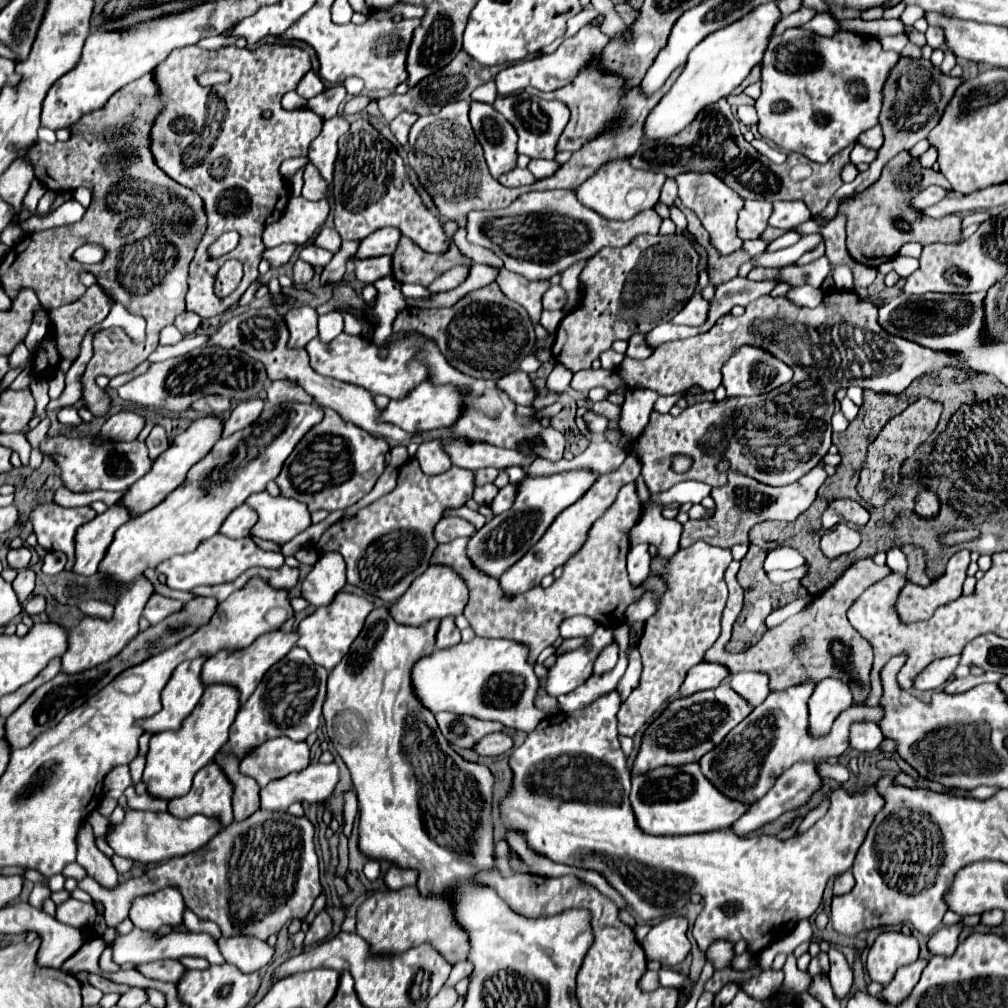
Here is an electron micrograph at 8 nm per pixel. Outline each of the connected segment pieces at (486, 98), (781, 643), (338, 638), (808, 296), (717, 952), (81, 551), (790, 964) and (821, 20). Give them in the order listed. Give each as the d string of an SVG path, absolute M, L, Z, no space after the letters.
M489 81L489 83L481 85L481 87L477 87L477 89L471 93L469 99L471 99L471 101L481 101L481 103L491 103L491 101L495 101L495 99L497 99L495 83Z
M873 559L853 561L853 565L829 589L815 595L813 601L801 613L797 613L797 615L789 617L785 623L769 629L759 639L759 643L755 643L747 651L727 653L725 645L729 641L731 627L744 605L744 590L736 578L739 569L740 562L733 560L725 572L729 599L727 599L727 607L725 607L723 619L721 619L721 635L715 641L715 645L705 653L705 661L723 663L731 669L731 673L749 671L749 669L763 671L771 677L769 687L773 691L787 689L793 683L801 683L805 679L813 679L815 683L819 683L825 677L839 677L839 679L847 681L855 701L865 701L869 695L869 671L871 671L871 663L873 663L873 649L869 641L851 627L851 623L845 617L845 611L869 587L869 583L883 579L891 572L891 569L887 565L873 563Z
M339 593L331 605L327 607L319 607L315 609L307 619L303 619L297 627L299 631L299 641L297 647L303 647L309 651L313 663L325 667L327 671L331 671L349 651L351 643L357 639L357 635L363 629L365 617L373 611L373 603L367 601L365 597L353 595L353 593Z
M803 285L803 287L793 287L785 293L787 299L791 299L793 303L797 303L797 307L817 307L823 299L823 291L821 289L815 289L815 287L809 287L809 285Z
M715 941L715 943L709 947L707 959L713 961L713 967L715 967L715 969L725 969L725 967L729 967L729 963L731 963L731 959L733 959L733 949L729 949L729 947L733 947L733 945L729 945L727 941L723 941L723 943Z
M117 505L97 515L83 527L79 527L75 535L75 573L91 577L99 571L99 563L103 561L107 547L113 541L115 531L131 519L127 507Z
M793 954L788 955L782 970L785 974L783 981L785 987L793 989L795 993L808 991L812 977L808 972L800 971L797 968L796 958Z
M823 11L823 13L817 13L811 21L807 21L805 25L801 25L801 29L807 29L807 31L813 31L813 33L819 33L819 35L835 35L841 31L841 25L839 21L833 17L831 11Z

